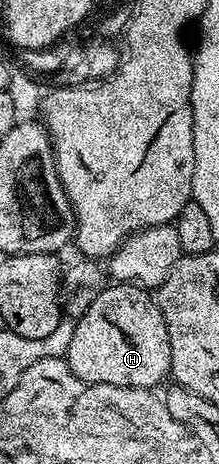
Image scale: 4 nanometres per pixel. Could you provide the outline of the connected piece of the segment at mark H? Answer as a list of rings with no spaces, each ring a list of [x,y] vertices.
[[[132,283],[106,286],[100,297],[92,301],[92,309],[77,316],[72,345],[68,345],[64,358],[80,381],[157,388],[157,383],[170,375],[168,329],[157,298]]]

